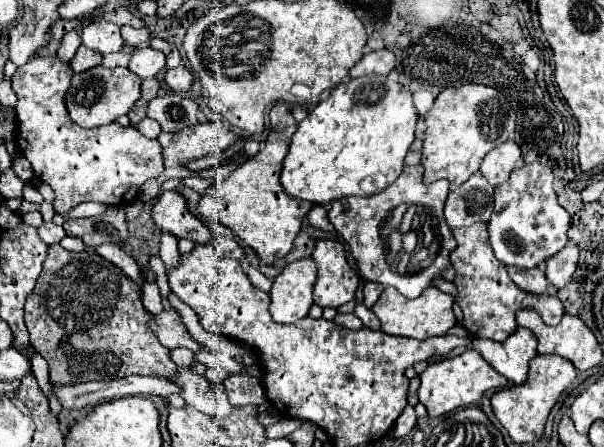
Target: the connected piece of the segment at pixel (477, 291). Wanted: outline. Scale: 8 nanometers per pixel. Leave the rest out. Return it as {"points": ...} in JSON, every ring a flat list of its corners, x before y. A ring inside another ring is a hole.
{"points":[[476,223,472,227,460,227,452,231,456,237,458,247,450,255,450,263,456,271,454,285,458,289,456,303,462,309,462,325,468,329,474,337,488,337,494,341,504,341,512,331,516,331,516,311,530,307,540,313,544,323,556,325,560,323,564,315,564,307,556,297,550,295,532,295,526,291,520,291,512,279,508,279,506,267,492,255,492,247,488,241,488,231,484,223]]}

